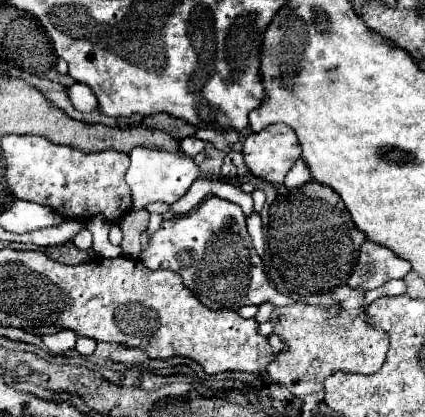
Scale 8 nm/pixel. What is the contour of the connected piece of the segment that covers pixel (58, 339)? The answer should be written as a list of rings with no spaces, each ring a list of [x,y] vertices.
[[[63,329],[63,331],[57,331],[53,335],[43,335],[45,347],[49,351],[53,351],[53,353],[61,353],[61,351],[73,349],[75,347],[75,341],[77,341],[77,335],[71,329]]]

